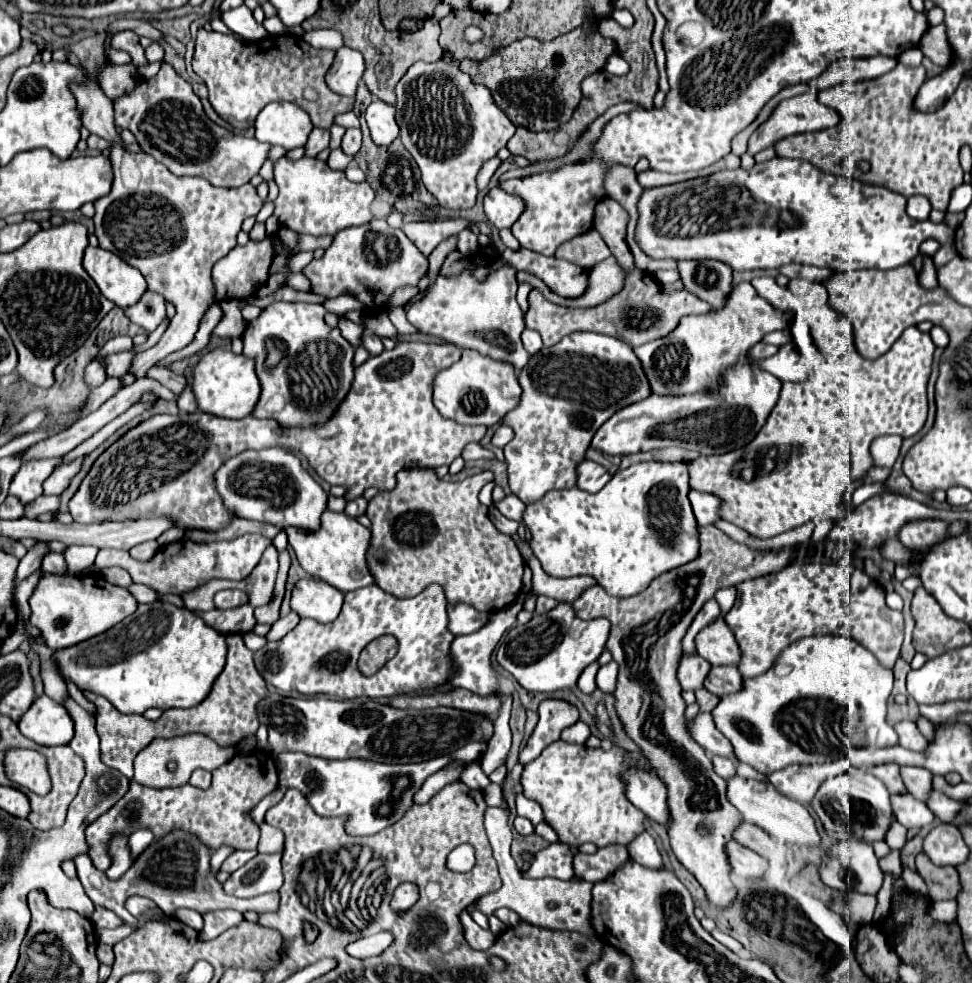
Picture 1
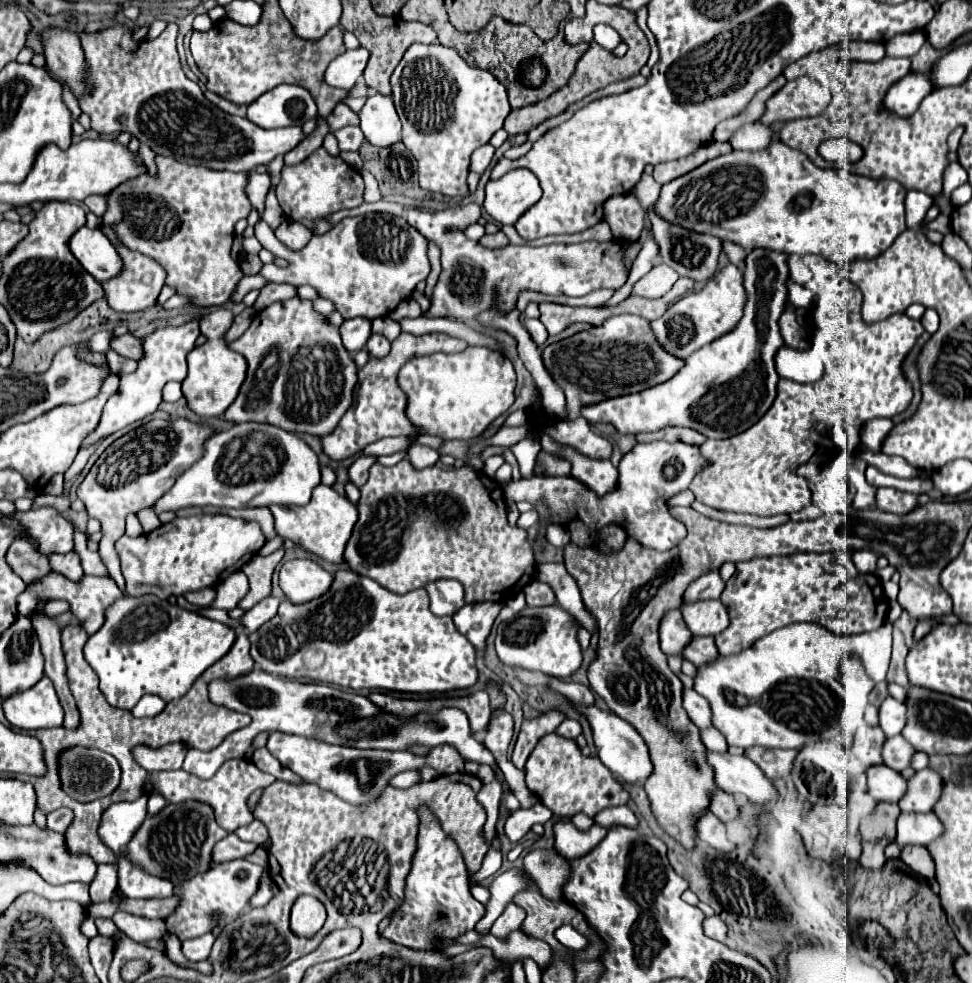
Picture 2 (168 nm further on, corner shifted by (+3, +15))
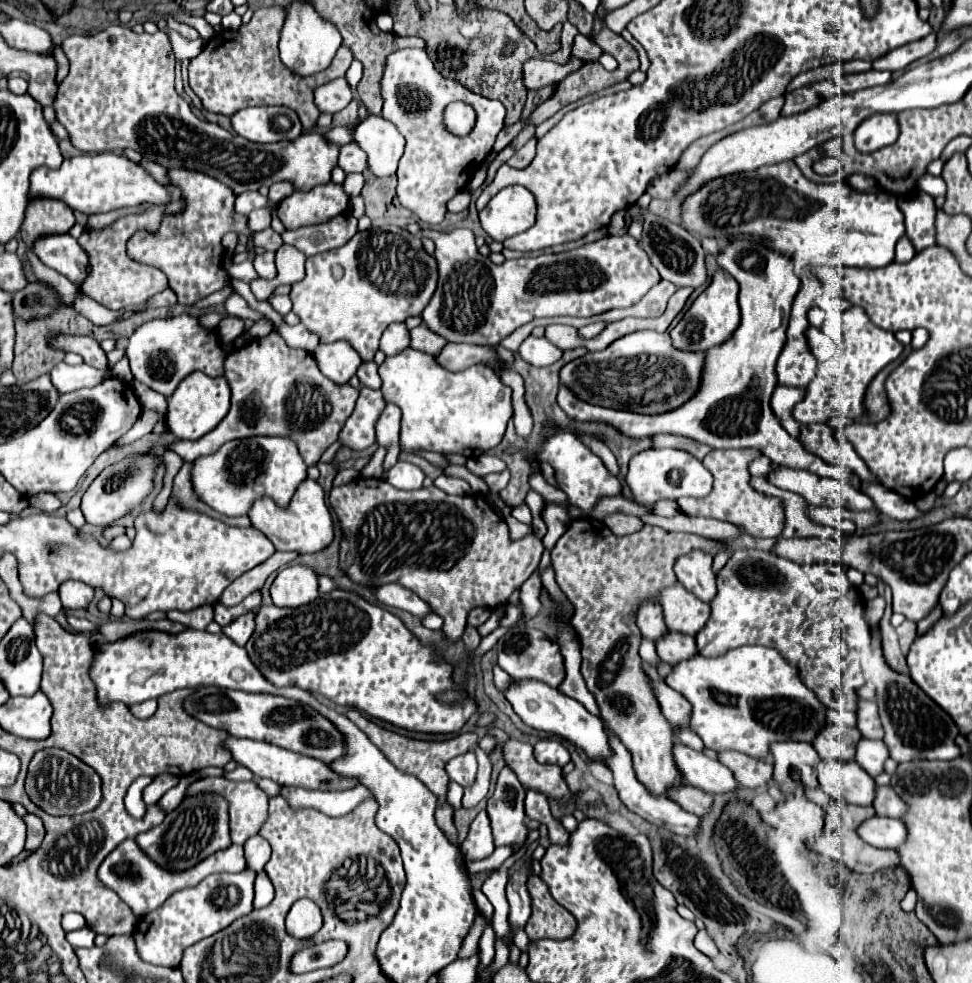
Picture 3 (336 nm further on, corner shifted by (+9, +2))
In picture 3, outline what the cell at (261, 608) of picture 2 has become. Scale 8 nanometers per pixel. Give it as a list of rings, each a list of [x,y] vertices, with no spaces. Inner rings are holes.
[[[245,613],[245,615],[237,617],[235,621],[231,621],[229,625],[225,625],[225,627],[223,627],[223,633],[225,633],[233,643],[237,643],[237,645],[243,647],[243,645],[249,641],[253,629],[255,629],[253,613]]]

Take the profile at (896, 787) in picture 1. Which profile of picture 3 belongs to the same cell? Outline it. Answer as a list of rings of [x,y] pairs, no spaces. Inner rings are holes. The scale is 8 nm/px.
[[[827,723],[819,737],[815,737],[813,747],[819,753],[821,759],[829,759],[829,751],[831,757],[837,757],[835,753],[839,753],[841,759],[851,761],[855,757],[855,743],[861,739],[861,733],[855,727],[839,727],[833,723]]]

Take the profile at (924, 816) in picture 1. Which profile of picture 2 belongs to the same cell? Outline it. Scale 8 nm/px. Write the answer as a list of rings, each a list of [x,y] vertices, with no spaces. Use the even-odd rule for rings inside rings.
[[[885,764],[869,768],[867,776],[869,776],[869,794],[877,802],[899,802],[907,792],[907,780]]]

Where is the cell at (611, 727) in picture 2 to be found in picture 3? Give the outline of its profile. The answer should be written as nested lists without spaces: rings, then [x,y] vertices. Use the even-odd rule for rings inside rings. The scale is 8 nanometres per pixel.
[[[513,679],[509,683],[509,687],[503,689],[503,695],[525,725],[529,725],[537,731],[547,731],[547,733],[567,737],[571,743],[579,745],[587,753],[589,761],[599,763],[603,757],[611,755],[611,749],[607,743],[607,733],[603,729],[603,721],[599,717],[591,715],[579,701],[573,701],[571,697],[549,687],[547,683],[535,681],[535,679],[523,679],[523,681]],[[531,703],[535,703],[535,707],[531,707]]]

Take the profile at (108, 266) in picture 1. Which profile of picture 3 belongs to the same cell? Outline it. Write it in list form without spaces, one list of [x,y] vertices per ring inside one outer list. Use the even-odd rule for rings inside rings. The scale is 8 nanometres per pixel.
[[[69,233],[43,235],[33,243],[31,251],[43,265],[59,271],[77,287],[89,273],[87,253],[77,245],[77,239],[73,239]]]

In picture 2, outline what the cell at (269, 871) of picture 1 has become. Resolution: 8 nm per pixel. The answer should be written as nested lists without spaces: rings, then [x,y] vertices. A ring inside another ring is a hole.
[[[231,860],[223,864],[215,864],[205,874],[199,874],[175,888],[175,894],[181,896],[181,904],[177,910],[165,918],[167,932],[177,934],[181,940],[201,936],[211,930],[211,912],[221,912],[227,920],[235,920],[241,912],[249,908],[247,900],[257,892],[259,882],[263,876],[263,866],[245,862],[245,860]]]

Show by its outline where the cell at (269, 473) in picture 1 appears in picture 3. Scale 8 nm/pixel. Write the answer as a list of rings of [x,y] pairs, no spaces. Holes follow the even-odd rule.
[[[247,437],[225,443],[217,453],[199,457],[193,467],[193,485],[197,495],[223,515],[247,515],[251,503],[259,497],[271,497],[287,507],[299,483],[307,477],[307,465],[289,437]]]

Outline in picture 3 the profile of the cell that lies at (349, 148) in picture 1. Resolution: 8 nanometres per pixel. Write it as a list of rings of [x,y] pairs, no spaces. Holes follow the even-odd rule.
[[[357,143],[343,145],[339,155],[339,167],[345,173],[363,173],[367,169],[367,153]]]

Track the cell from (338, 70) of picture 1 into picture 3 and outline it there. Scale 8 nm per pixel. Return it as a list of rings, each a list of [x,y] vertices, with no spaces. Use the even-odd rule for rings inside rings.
[[[345,77],[329,81],[329,83],[321,85],[319,89],[315,89],[315,105],[321,113],[333,115],[333,113],[345,109],[351,99],[353,99],[353,93],[351,93],[351,87]]]

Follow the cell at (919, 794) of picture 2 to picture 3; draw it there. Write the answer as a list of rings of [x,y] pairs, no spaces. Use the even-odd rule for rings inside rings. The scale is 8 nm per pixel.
[[[877,787],[875,793],[875,801],[873,801],[873,809],[877,815],[887,815],[887,817],[895,817],[901,819],[903,811],[907,805],[903,805],[903,801],[899,797],[895,797],[897,793],[891,791],[891,787]]]

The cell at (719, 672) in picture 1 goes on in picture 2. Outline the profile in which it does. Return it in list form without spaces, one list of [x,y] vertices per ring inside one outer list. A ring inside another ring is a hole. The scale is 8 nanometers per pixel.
[[[711,636],[693,638],[691,644],[683,650],[683,658],[691,660],[697,668],[703,668],[703,664],[709,664],[709,662],[719,658],[717,644],[715,644],[715,640]]]

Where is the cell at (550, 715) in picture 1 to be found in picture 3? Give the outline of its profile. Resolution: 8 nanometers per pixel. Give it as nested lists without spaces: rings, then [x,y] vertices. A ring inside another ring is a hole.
[[[503,767],[503,771],[497,777],[495,791],[487,799],[485,807],[493,829],[495,847],[509,845],[513,853],[517,853],[527,841],[523,799],[525,787],[509,767]]]

